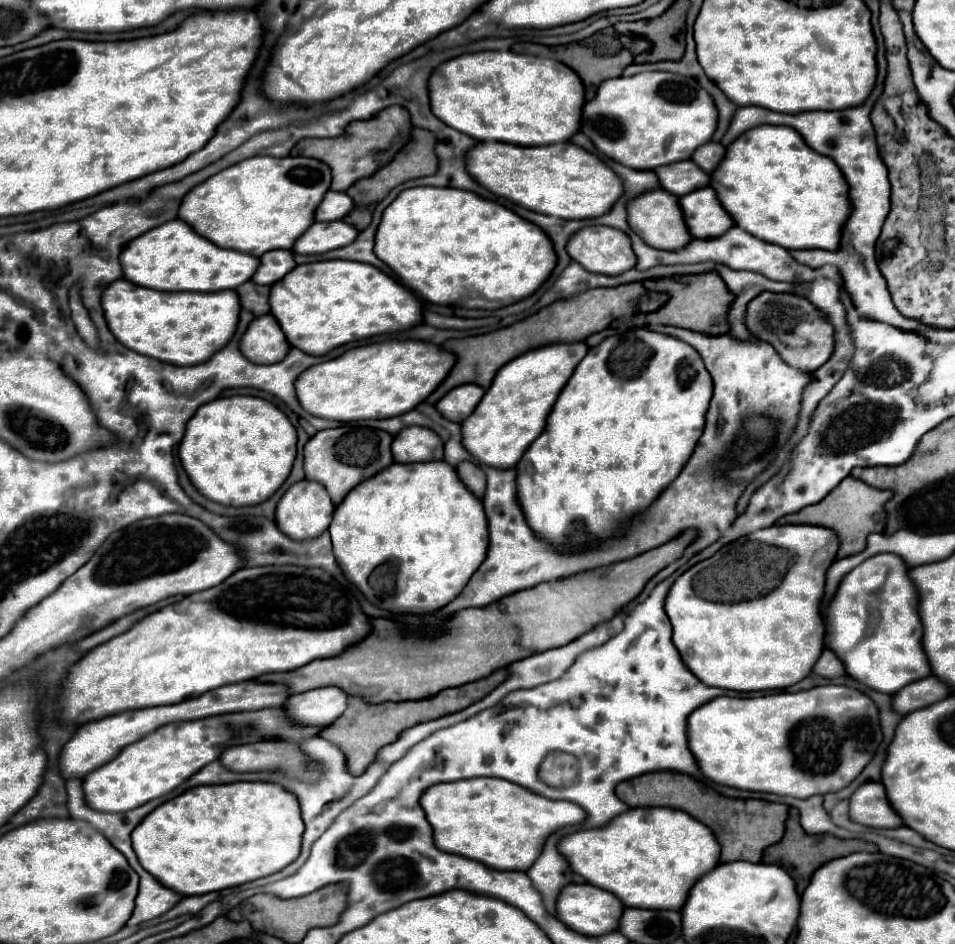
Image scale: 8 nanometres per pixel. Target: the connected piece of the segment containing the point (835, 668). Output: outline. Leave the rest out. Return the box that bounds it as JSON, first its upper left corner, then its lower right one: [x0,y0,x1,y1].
[814,648,846,678]

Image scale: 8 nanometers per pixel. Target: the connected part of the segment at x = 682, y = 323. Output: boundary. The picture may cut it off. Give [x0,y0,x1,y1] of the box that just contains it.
[642,272,732,336]

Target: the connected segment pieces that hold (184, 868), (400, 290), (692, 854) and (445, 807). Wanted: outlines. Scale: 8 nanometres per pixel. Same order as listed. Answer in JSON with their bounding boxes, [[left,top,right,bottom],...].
[[132,782,304,896],[270,260,424,356],[558,808,720,910],[420,778,586,872]]

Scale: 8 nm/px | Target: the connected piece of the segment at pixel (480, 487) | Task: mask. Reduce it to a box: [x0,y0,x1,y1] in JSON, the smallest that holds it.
[456,462,486,500]

